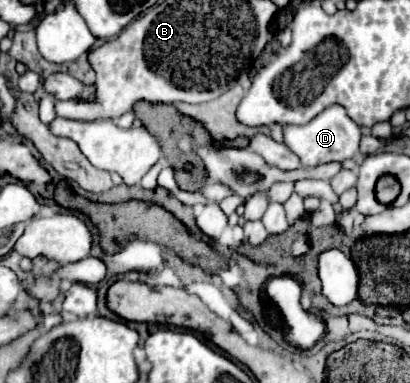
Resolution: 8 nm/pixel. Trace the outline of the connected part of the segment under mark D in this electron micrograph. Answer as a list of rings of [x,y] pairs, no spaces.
[[[342,105],[326,107],[306,125],[284,125],[282,129],[284,129],[284,145],[298,155],[304,167],[316,167],[330,161],[352,159],[358,153],[360,127],[346,115],[346,109],[342,109]]]

